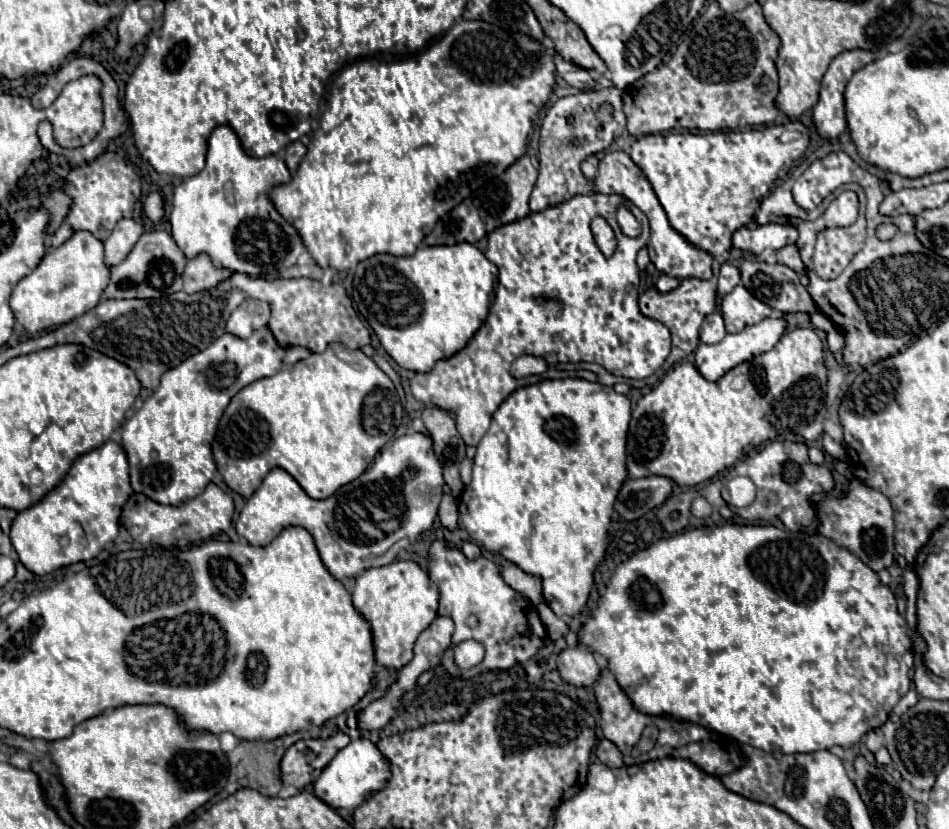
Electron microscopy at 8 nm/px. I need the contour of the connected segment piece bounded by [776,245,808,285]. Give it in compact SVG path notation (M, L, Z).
M788 245L788 247L782 247L780 251L776 251L776 259L778 263L782 265L788 265L790 269L794 269L800 277L802 277L802 283L808 285L808 275L806 275L806 267L798 255L798 247L796 245Z

